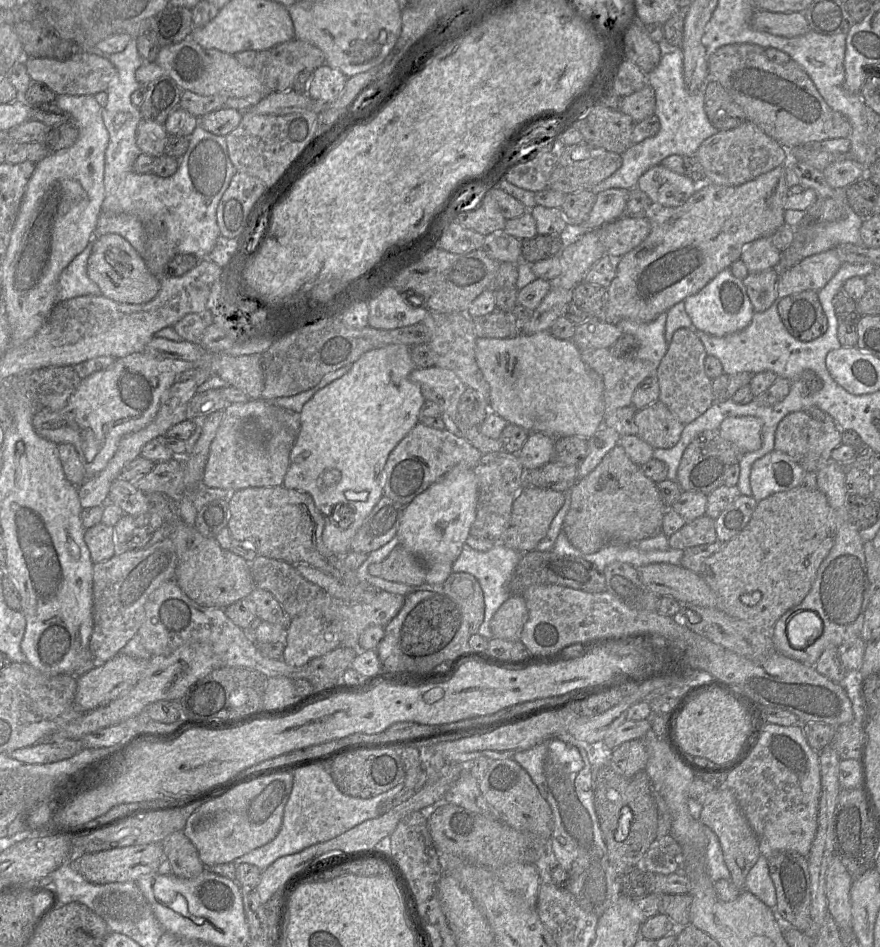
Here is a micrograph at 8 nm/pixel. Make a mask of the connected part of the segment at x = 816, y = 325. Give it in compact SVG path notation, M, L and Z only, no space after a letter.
M805 290L777 299L777 307L785 328L799 341L815 340L827 331L827 317L817 291Z

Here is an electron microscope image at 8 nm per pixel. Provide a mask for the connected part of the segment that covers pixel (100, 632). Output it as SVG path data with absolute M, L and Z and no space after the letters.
M165 536L150 546L116 553L104 562L93 566L93 632L89 641L89 649L101 665L118 655L129 640L134 637L145 618L145 605L152 593L163 583L174 579L177 567L176 548L171 536Z

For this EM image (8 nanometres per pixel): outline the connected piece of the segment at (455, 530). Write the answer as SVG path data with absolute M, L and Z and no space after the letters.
M457 465L404 507L396 537L399 539L401 546L425 565L426 583L441 584L451 574L452 563L459 556L469 537L470 527L475 520L477 498L477 478L473 468L467 465Z

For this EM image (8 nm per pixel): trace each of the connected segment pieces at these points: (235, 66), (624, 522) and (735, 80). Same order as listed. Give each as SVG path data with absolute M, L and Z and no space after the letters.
M187 38L184 41L160 48L156 63L175 83L184 91L190 91L201 96L221 95L230 98L246 98L253 94L264 94L264 96L273 91L267 91L260 75L253 69L241 65L235 56L222 53L215 49L206 49L198 45L192 39Z
M620 445L611 449L584 478L577 480L569 490L570 507L559 534L563 533L571 545L585 554L592 554L609 544L635 544L662 532L663 518L668 509L660 495L657 483L643 474Z
M729 44L710 52L708 68L710 81L717 81L727 91L742 108L747 121L755 124L787 150L827 139L847 138L851 133L847 118L827 105L808 74L792 59L787 63L775 63L769 60L765 48L759 45Z

